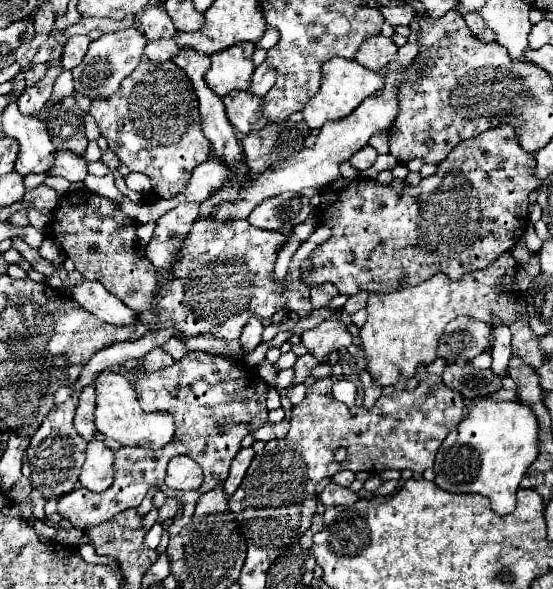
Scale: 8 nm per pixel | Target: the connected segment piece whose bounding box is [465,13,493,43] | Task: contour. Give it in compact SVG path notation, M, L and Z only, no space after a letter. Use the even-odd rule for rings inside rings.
M467 13L465 15L465 23L467 23L467 27L469 27L469 31L471 31L471 35L475 37L475 39L483 39L483 43L489 43L489 41L493 41L493 33L485 27L485 23L483 23L483 19L477 15L477 13Z

